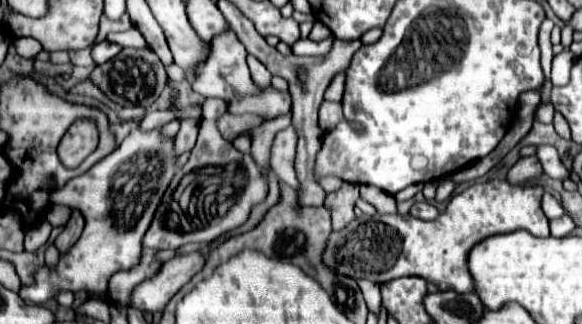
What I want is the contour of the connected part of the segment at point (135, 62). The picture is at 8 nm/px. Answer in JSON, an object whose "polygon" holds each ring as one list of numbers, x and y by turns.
{"polygon":[[124,49,120,51,118,57,110,59,108,63,104,65,98,65,92,75,90,75,90,81,102,91,106,93,108,99,120,103,120,105,150,105,158,99,158,95,162,93,168,77,166,77,166,71,164,71,164,65,162,61,154,55,154,51,150,49]]}

